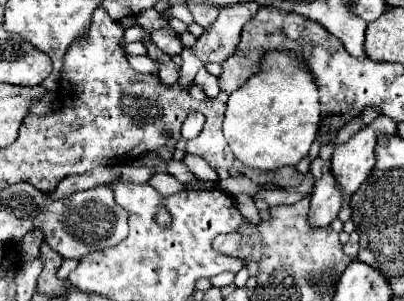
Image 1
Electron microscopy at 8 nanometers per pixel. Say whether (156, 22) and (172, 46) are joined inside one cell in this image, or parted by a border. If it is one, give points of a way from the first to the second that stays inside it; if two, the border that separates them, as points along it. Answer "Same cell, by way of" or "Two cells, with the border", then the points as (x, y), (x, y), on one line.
Two cells, with the border (151, 33), (154, 31), (164, 30), (170, 33), (171, 35), (177, 37), (177, 39), (179, 39), (180, 41)

